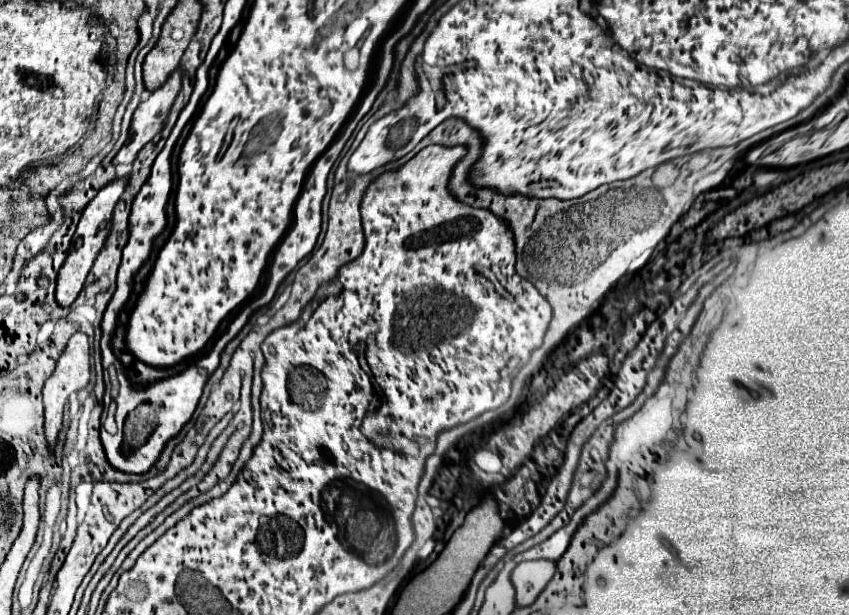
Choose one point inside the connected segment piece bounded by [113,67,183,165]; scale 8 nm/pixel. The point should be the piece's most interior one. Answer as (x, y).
(150, 118)

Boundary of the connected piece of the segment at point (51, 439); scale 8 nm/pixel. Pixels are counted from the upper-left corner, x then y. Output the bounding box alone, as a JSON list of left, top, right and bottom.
[43,331,91,451]

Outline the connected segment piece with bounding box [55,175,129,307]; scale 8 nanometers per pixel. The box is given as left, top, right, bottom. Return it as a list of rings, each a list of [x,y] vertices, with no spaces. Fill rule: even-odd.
[[[129,175],[113,179],[113,181],[107,183],[107,185],[97,193],[97,197],[85,207],[83,217],[81,217],[81,221],[79,221],[79,225],[77,225],[75,239],[73,239],[73,243],[71,243],[69,255],[67,255],[67,259],[65,259],[65,263],[63,263],[61,271],[59,271],[59,275],[57,275],[57,291],[55,291],[55,297],[57,297],[57,303],[59,303],[61,307],[69,307],[69,305],[77,299],[77,295],[81,293],[83,283],[85,283],[85,279],[87,279],[87,275],[89,275],[89,271],[91,271],[91,267],[93,267],[93,261],[95,261],[95,257],[99,255],[99,251],[101,251],[101,247],[103,247],[103,243],[105,243],[109,231],[111,231],[113,207],[115,207],[115,203],[119,201],[119,197],[123,195],[127,183],[129,183]]]

